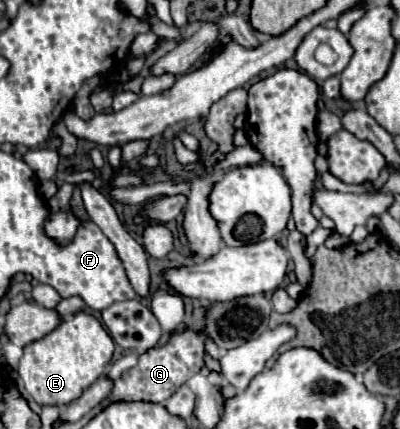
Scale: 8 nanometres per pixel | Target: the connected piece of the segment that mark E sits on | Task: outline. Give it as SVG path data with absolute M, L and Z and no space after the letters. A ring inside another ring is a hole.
M77 311L71 319L61 321L49 335L23 347L17 373L25 391L39 405L67 405L103 375L105 365L113 357L113 349L115 343L101 321L87 311Z

